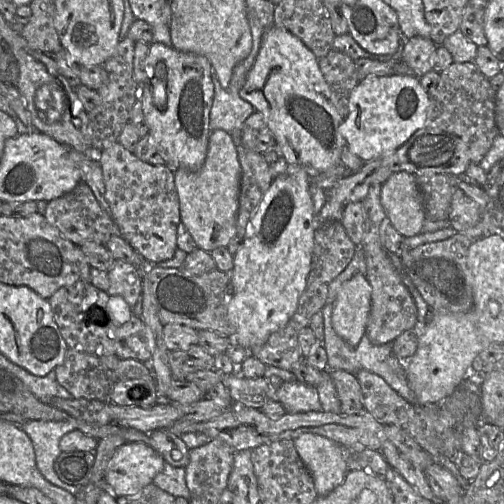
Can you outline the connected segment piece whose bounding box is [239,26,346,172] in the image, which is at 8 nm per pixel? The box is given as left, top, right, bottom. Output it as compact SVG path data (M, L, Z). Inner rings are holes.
M273 26L263 35L258 55L239 91L240 96L264 116L280 148L281 157L290 166L304 166L311 172L324 172L339 165L341 153L346 148L346 140L340 132L344 118L331 102L331 89L320 70L318 60L298 37Z

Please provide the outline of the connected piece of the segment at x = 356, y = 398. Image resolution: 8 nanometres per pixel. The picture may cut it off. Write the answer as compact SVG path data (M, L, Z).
M331 370L330 375L341 403L342 415L365 412L363 394L356 376L345 370Z

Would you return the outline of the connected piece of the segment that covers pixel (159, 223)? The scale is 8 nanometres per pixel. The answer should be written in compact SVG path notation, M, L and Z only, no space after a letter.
M119 142L97 154L105 187L105 197L109 203L111 216L118 225L119 233L150 264L171 259L177 250L177 228L181 222L180 205L175 186L175 172L168 165L152 165L137 158Z

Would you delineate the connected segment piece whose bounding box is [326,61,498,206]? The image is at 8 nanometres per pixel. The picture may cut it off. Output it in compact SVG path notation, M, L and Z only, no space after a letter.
M473 61L466 63L453 62L448 68L440 72L440 79L434 91L428 92L429 106L425 125L392 154L365 162L360 170L351 172L344 177L333 188L326 191L327 198L335 199L343 206L353 202L362 202L371 185L382 185L393 173L401 171L414 176L463 175L469 165L479 164L482 161L498 135L495 122L495 92L496 88L493 88L489 79L480 72Z

